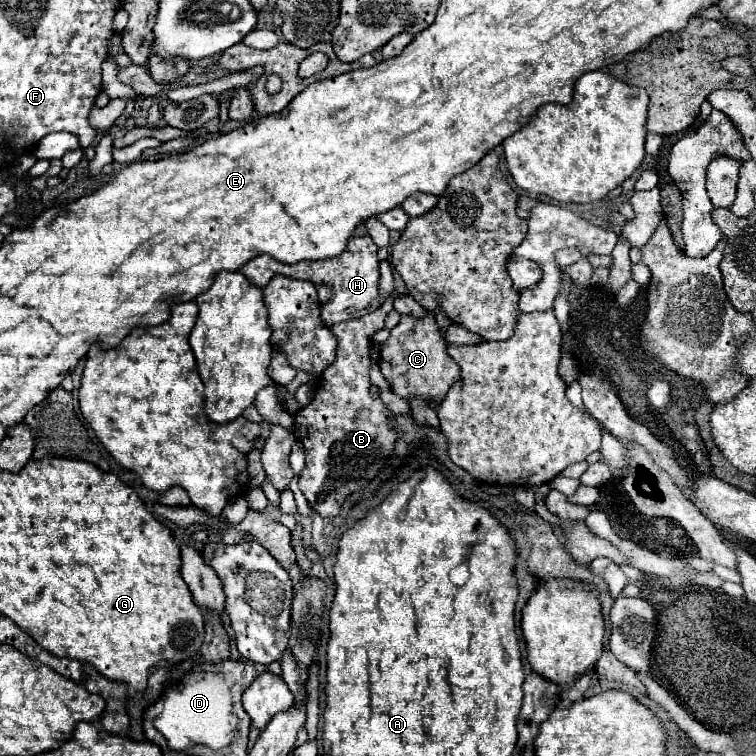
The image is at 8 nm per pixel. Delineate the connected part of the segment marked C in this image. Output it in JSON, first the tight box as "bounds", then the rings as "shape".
{"bounds":[380,312,460,400],"shape":[[[426,312],[422,318],[404,314],[400,322],[390,330],[390,338],[382,344],[380,352],[380,370],[392,392],[402,398],[428,398],[428,400],[442,400],[452,386],[460,378],[458,364],[448,356],[446,340],[436,324],[434,314]]]}

